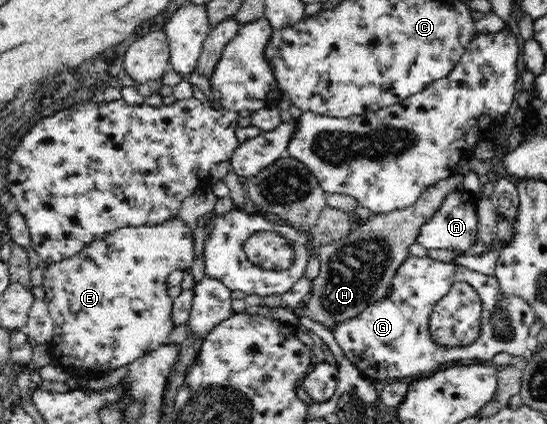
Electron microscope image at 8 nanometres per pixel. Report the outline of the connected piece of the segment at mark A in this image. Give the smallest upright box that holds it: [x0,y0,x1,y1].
[416,191,478,255]

